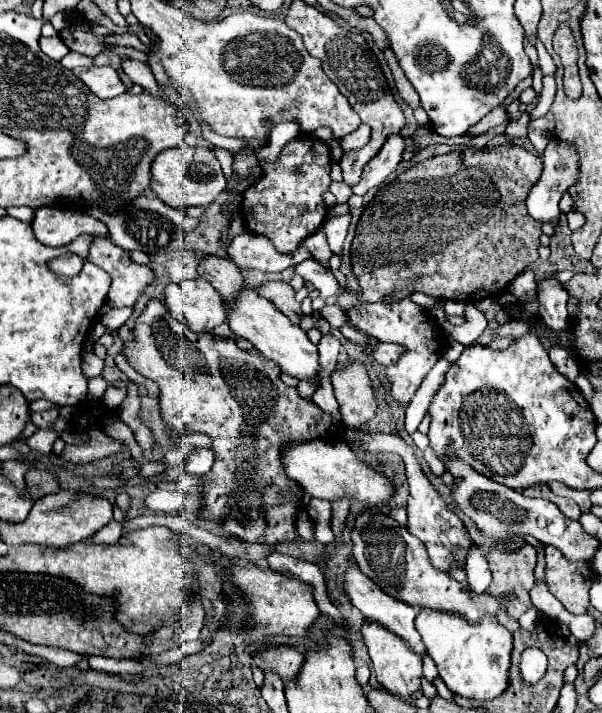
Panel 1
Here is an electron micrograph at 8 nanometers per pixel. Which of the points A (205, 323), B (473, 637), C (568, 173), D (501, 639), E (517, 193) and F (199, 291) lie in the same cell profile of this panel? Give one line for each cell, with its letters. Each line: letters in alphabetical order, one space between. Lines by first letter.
A F
B D
C
E

